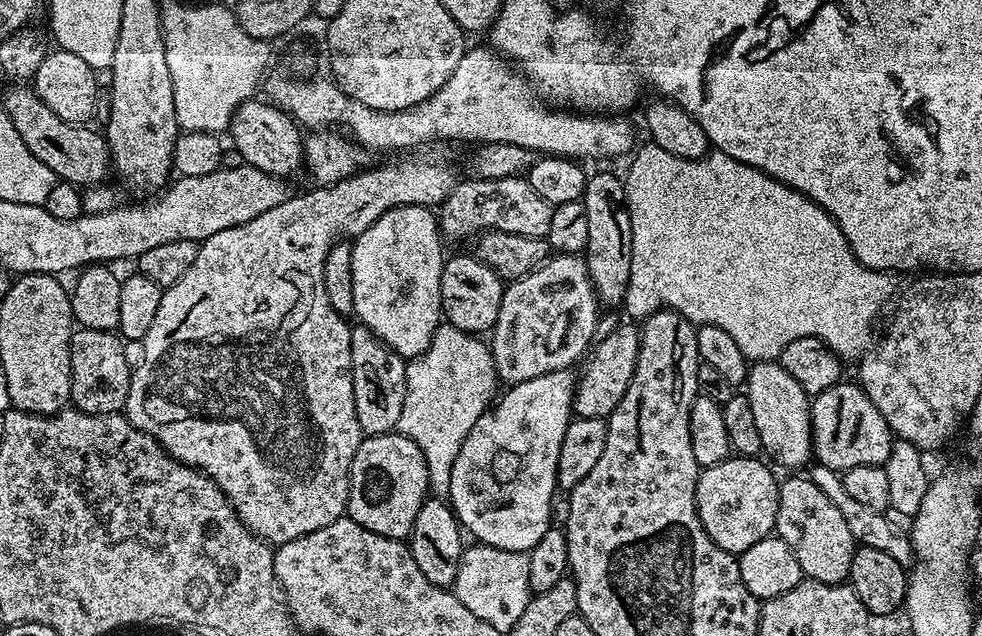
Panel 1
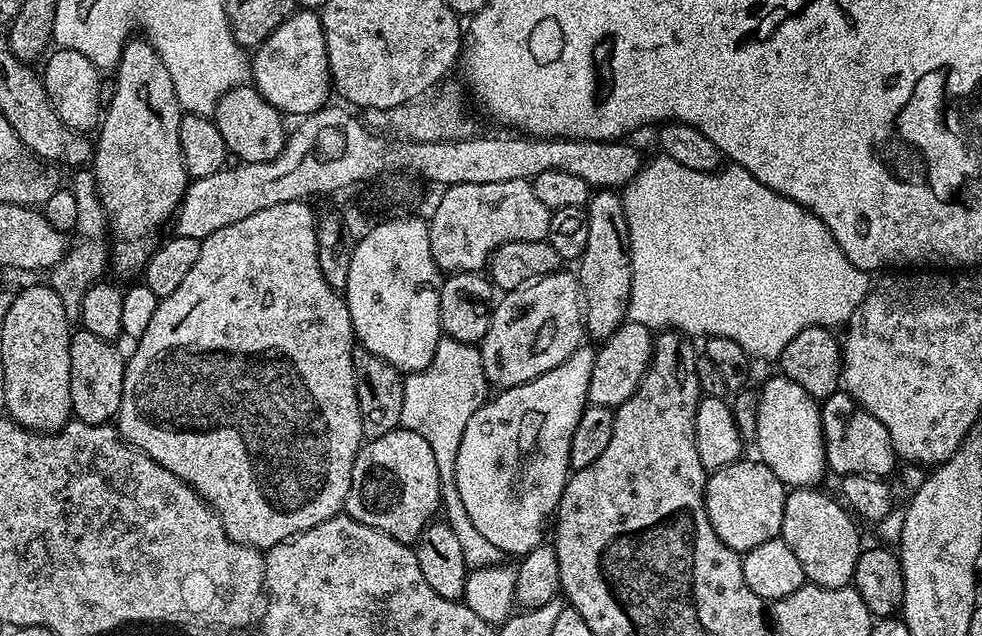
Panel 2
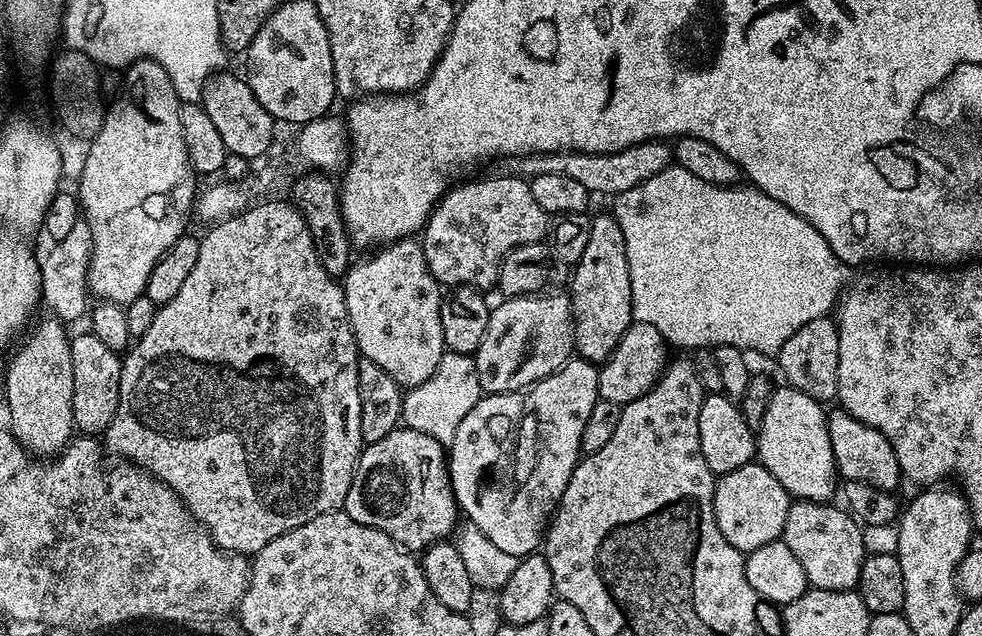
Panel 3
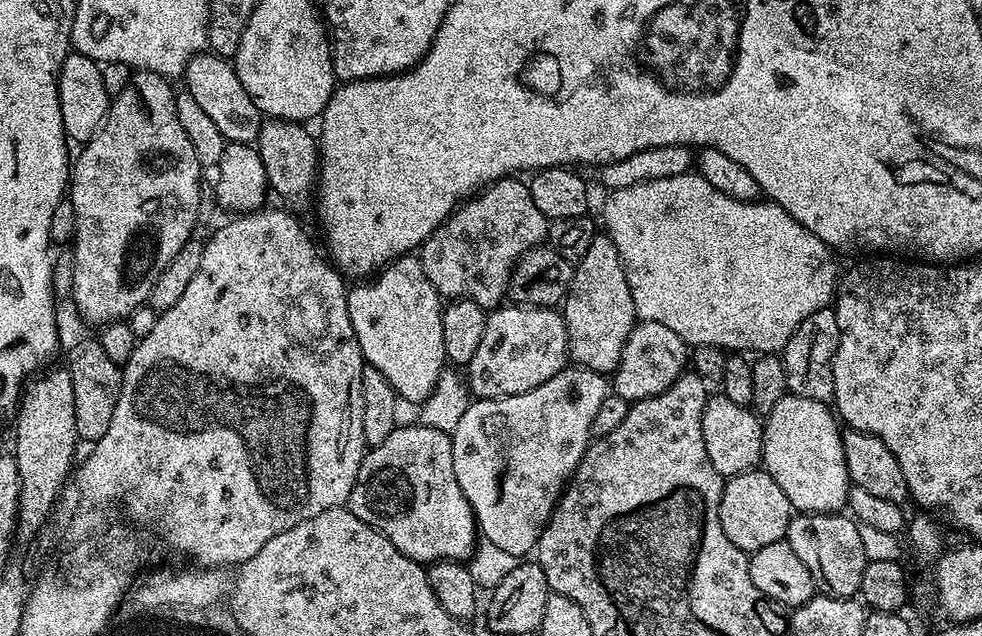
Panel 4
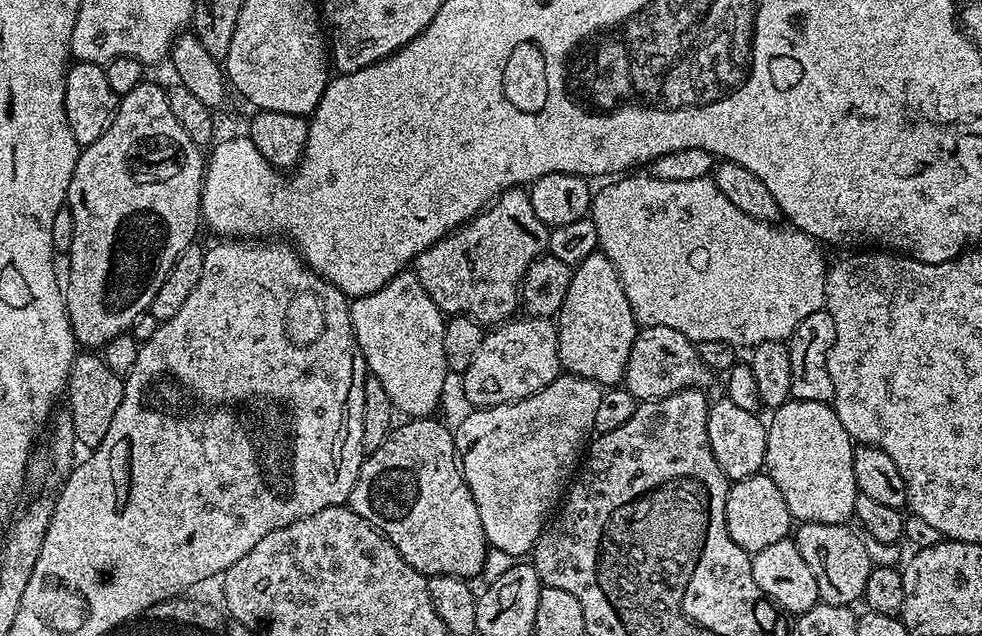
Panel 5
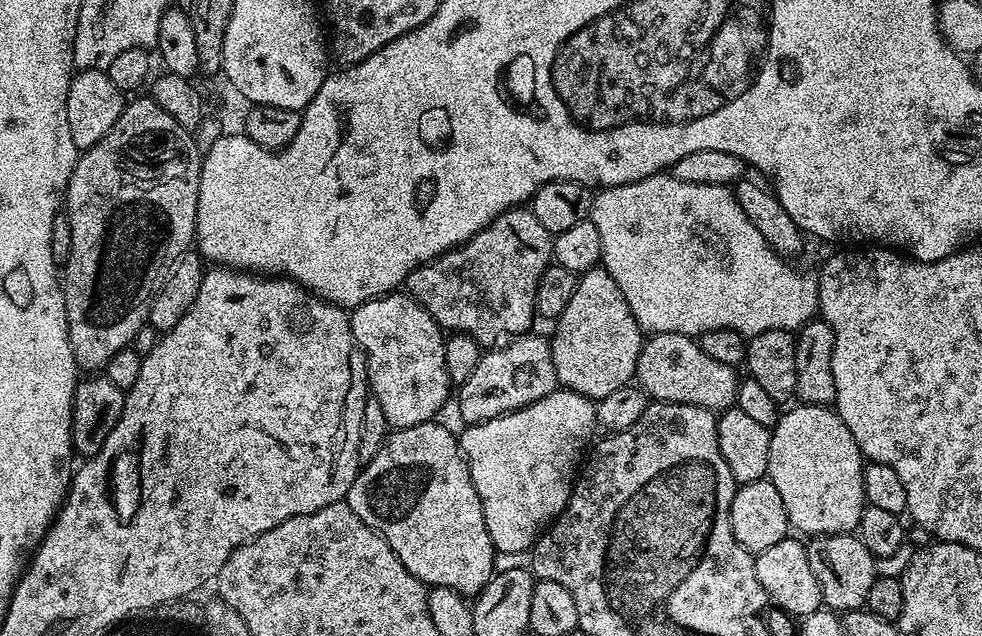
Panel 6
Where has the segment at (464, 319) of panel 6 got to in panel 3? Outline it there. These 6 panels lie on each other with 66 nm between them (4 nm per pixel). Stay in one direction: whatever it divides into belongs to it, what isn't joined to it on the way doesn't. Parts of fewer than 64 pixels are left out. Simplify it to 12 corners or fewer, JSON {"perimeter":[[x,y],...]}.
{"perimeter":[[523,176],[449,187],[422,229],[442,286],[488,290],[550,214]]}

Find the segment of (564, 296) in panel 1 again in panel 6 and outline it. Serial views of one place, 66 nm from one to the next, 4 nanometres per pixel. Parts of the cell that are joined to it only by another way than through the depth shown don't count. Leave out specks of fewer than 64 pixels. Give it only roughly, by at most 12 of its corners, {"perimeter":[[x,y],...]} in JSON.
{"perimeter":[[513,336],[459,385],[465,425],[557,391],[552,345]]}

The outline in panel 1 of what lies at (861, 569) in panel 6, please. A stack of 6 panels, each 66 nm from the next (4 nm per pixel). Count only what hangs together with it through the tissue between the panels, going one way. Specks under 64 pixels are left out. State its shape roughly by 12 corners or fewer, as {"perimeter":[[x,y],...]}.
{"perimeter":[[807,475],[779,481],[775,535],[807,579],[845,583],[858,547]]}

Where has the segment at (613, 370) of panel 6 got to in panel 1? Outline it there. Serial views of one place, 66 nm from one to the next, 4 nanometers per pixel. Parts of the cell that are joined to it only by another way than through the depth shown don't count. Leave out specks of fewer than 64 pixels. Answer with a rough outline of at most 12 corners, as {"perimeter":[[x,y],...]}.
{"perimeter":[[592,172],[586,263],[601,305],[623,305],[630,282],[624,181]]}

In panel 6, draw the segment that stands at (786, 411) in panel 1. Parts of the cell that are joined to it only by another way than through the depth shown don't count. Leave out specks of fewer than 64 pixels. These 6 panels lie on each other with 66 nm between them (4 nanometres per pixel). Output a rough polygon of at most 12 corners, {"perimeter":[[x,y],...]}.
{"perimeter":[[831,407],[770,431],[767,480],[805,537],[855,533],[865,458]]}

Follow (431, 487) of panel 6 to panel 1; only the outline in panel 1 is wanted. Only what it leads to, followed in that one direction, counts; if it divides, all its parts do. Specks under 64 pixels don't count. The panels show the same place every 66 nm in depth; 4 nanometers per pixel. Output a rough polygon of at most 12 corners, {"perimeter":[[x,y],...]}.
{"perimeter":[[400,431],[364,436],[347,515],[407,541],[429,499],[422,450]]}

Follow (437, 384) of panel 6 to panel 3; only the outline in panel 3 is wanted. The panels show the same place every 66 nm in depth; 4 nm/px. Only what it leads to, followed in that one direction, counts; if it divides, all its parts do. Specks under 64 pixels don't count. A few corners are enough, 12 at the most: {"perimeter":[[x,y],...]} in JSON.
{"perimeter":[[419,239],[342,277],[361,357],[401,389],[446,351]]}

